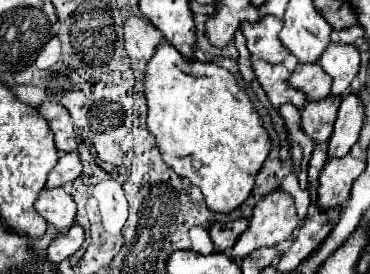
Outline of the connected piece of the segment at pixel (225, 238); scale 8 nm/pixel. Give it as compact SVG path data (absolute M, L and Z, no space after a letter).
M246 219L210 225L208 233L210 233L210 239L214 243L214 251L228 251L236 243L236 237L246 229L246 225L248 225Z

